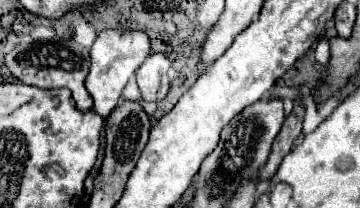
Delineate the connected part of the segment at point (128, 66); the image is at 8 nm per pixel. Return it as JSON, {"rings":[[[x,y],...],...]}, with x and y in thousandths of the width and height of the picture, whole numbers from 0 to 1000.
{"rings":[[[283,144],[250,231],[250,346],[239,365],[239,433],[261,481],[261,529],[294,567],[328,500],[356,375],[389,327],[417,260],[417,183],[394,144]]]}

